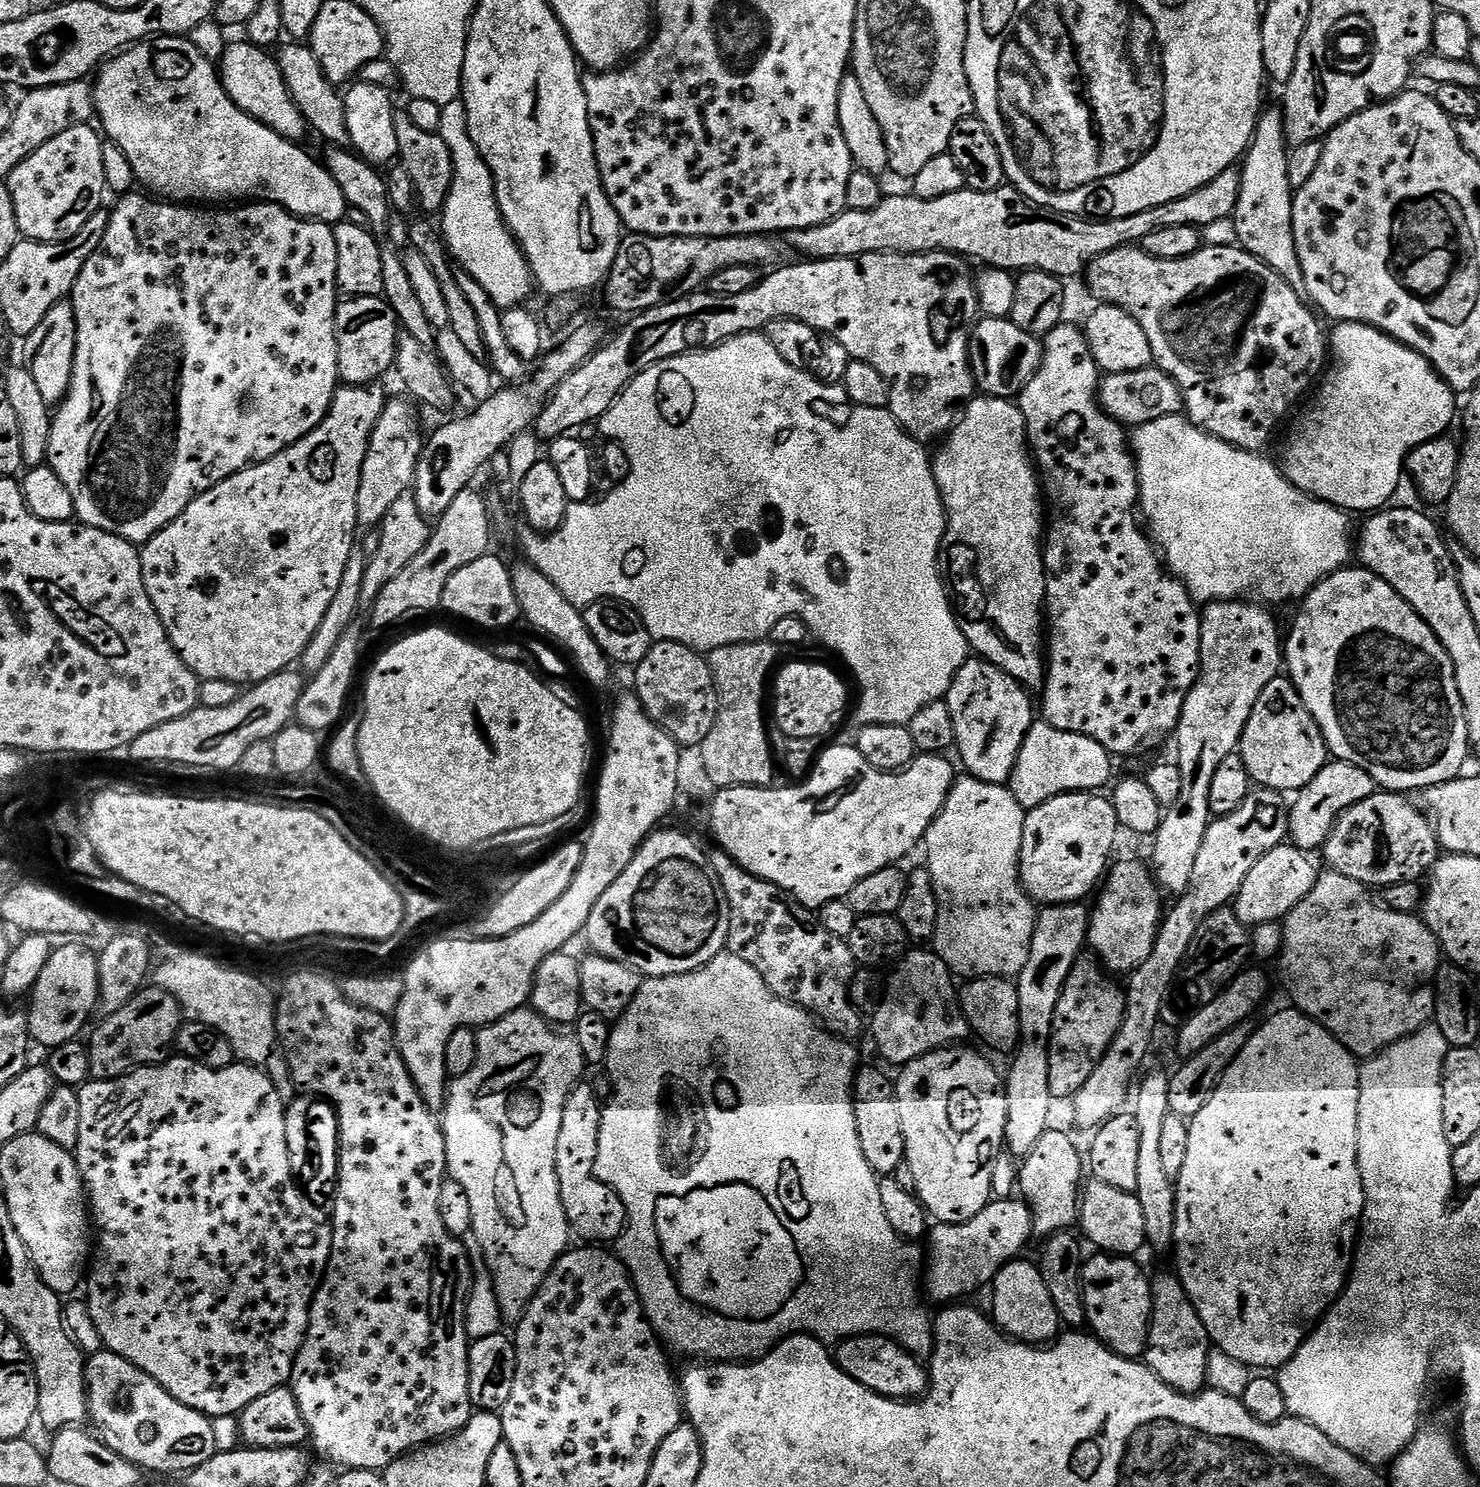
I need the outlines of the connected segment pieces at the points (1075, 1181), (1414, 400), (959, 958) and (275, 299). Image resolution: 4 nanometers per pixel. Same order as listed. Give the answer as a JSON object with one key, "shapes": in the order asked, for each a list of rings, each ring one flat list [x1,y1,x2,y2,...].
{"shapes":[[[1050,1130,1038,1142,1032,1153,1023,1157,1018,1168,1018,1188,1033,1211,1034,1232,1037,1237,1051,1237,1077,1223,1082,1209,1084,1160,1076,1144,1064,1132]],[[1349,320,1337,323,1333,328,1336,329,1330,332,1330,367,1315,389,1315,392,1317,392,1316,397,1312,400,1312,405,1301,414,1300,421,1293,426,1292,433,1288,436,1288,445,1284,448,1282,471,1286,479,1295,488,1302,490,1307,496,1314,497,1315,500,1333,504,1335,508,1343,508,1349,514,1355,514,1355,512,1371,514,1381,511,1391,501,1388,499,1399,490,1400,479,1405,479,1406,476,1409,454,1418,446,1422,446,1431,440,1439,440,1447,433,1444,431,1456,420,1456,400,1458,400,1458,396,1443,377,1436,372,1436,367,1427,358,1422,354,1418,354,1410,346,1406,346,1402,342,1398,342,1394,337,1388,336,1382,330,1378,330,1369,324,1359,324]],[[964,774,952,785,944,808,924,835,922,844,925,849,928,847,928,873,936,883,937,892,946,897,948,933,944,936,942,955,953,973,961,972,964,978,1016,978,1030,958,1038,908,1020,878,1025,815,1026,809,1014,798,1011,787,982,782]],[[128,194,128,195,125,195,125,196,124,196,124,197,123,197,123,198,120,198,120,199,117,199,117,200,120,200,120,201,118,201,118,202,117,202,117,204,116,204,116,209,114,209,114,210,113,210,113,209,111,209,111,212,110,212,110,215,109,215,109,218,108,218,108,225,107,225,107,226,106,226,106,234,105,234,105,235,104,235,104,237,103,237,103,238,102,238,102,242,101,242,101,243,100,243,100,245,99,245,99,246,98,246,98,250,94,250,94,254,90,254,90,258,89,258,89,259,88,259,88,261,87,261,87,262,86,262,86,266,82,266,82,274,78,274,78,282,77,282,77,283,76,283,76,284,75,284,75,285,74,285,74,287,73,287,73,288,72,288,72,294,71,294,71,297,70,297,70,299,71,299,71,301,72,301,72,305,73,305,73,306,74,306,74,318,75,318,75,319,76,319,76,353,75,353,75,354,74,354,74,374,73,374,73,375,72,375,72,381,71,381,71,382,70,382,70,390,69,390,69,391,68,391,68,397,66,397,66,399,65,399,65,400,63,400,63,401,62,401,62,403,60,403,60,404,59,404,59,405,58,405,58,407,57,407,57,408,56,408,56,409,55,409,55,412,54,412,54,415,53,415,53,418,52,418,52,429,51,429,51,430,50,430,50,446,49,446,49,447,48,447,48,458,47,458,47,461,46,461,46,464,47,464,47,467,49,467,49,468,52,468,52,469,53,469,53,470,55,470,55,472,56,472,56,473,57,473,57,474,58,474,58,478,62,478,62,482,66,482,66,490,70,490,70,495,72,495,72,496,73,496,73,497,74,497,74,506,75,506,75,507,76,507,76,514,75,514,75,519,76,519,76,520,77,520,77,521,79,521,79,523,81,523,81,524,89,524,89,525,90,525,90,526,94,526,94,527,95,527,95,528,97,528,97,529,98,529,98,530,106,530,106,531,107,531,107,532,109,532,109,533,110,533,110,534,114,534,114,535,115,535,115,536,121,536,121,538,122,538,122,539,123,539,123,540,128,540,128,541,129,541,129,542,130,542,130,543,131,543,131,544,135,544,135,545,137,545,137,546,143,546,143,545,145,545,145,544,147,544,147,542,148,542,148,540,149,540,149,539,150,539,150,538,154,538,154,537,155,537,155,536,157,536,157,534,158,534,158,533,160,533,160,532,161,532,161,530,163,530,163,529,164,529,164,528,165,528,165,527,166,527,166,526,170,526,170,522,174,522,174,518,178,518,178,514,182,514,182,510,186,510,186,506,190,506,190,502,194,502,194,498,198,498,198,497,199,497,199,496,201,496,201,495,202,495,202,494,206,494,206,490,210,490,210,489,211,489,211,488,213,488,213,487,214,487,214,486,218,486,218,485,219,485,219,484,221,484,221,482,222,482,222,481,223,481,223,480,225,480,225,479,226,479,226,478,230,478,230,477,231,477,231,476,233,476,233,475,234,475,234,474,238,474,238,473,239,473,239,472,240,472,240,471,242,471,242,469,243,469,243,468,251,468,251,467,252,467,252,465,254,465,254,464,261,464,261,463,262,463,262,462,266,462,266,461,267,461,267,460,269,460,269,459,270,459,270,458,274,458,274,457,275,457,275,456,277,456,277,455,278,455,278,453,279,453,279,452,281,452,281,451,282,451,282,450,286,450,286,449,287,449,287,448,289,448,289,446,290,446,290,445,292,445,292,444,293,444,293,443,294,443,294,442,298,442,298,441,299,441,299,440,301,440,301,439,302,439,302,437,304,437,304,436,305,436,305,435,306,435,306,434,310,434,310,433,311,433,311,432,312,432,312,431,314,431,314,429,315,429,315,428,316,428,316,427,318,427,318,426,319,426,319,424,320,424,320,423,322,423,322,421,323,421,323,420,324,420,324,415,326,415,326,413,327,413,327,412,328,412,328,411,329,411,329,410,330,410,330,406,331,406,331,405,332,405,332,400,333,400,333,399,334,399,334,397,336,397,336,389,337,389,337,387,338,387,338,381,339,381,339,380,340,380,340,371,339,371,339,370,338,370,338,346,337,346,337,345,336,345,336,306,337,306,337,303,338,303,338,289,337,289,337,287,336,287,336,275,337,275,337,274,338,274,338,246,334,246,334,228,333,228,333,225,330,225,330,224,323,224,323,222,321,222,321,221,320,221,320,220,305,220,305,219,304,219,304,217,302,217,302,216,295,216,295,214,294,214,294,213,292,213,292,212,288,212,288,211,287,211,287,210,286,210,286,209,285,209,285,208,283,208,283,206,281,206,281,205,280,205,280,204,270,204,270,203,267,203,267,202,244,202,244,203,241,203,241,204,240,204,240,205,239,205,239,206,189,206,189,205,188,205,188,204,187,204,187,203,184,203,184,202,165,202,165,201,164,201,164,200,163,200,163,199,160,199,160,198,153,198,153,197,152,197,152,196,151,196,151,195,148,195,148,194,143,194,143,195,144,195,144,196,136,196,136,195,137,195,137,194]]]}

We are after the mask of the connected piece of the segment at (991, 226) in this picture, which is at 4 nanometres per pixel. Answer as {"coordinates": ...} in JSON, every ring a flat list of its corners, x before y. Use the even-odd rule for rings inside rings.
{"coordinates":[[1233,166,1218,174,1218,178,1214,178,1206,186,1198,186,1198,190,1186,194,1180,200,1162,202,1162,206,1154,206,1150,210,1142,210,1142,214,1130,214,1130,218,1117,220,1089,220,1082,216,1062,214,1053,208,1043,208,1033,200,1026,199,1019,190,1011,186,997,188,994,192,965,190,933,200,923,200,914,194,888,194,878,206,874,206,874,210,845,210,822,226,787,233,786,242,793,252,813,260,837,260,871,252,950,252,973,261,981,260,981,265,984,266,1005,270,1037,268,1061,278,1069,278,1068,276,1076,276,1079,272,1081,275,1102,254,1115,248,1139,245,1158,230,1167,230,1174,226,1194,226,1202,230,1210,226,1210,222,1233,219,1240,194,1240,171,1239,167]]}

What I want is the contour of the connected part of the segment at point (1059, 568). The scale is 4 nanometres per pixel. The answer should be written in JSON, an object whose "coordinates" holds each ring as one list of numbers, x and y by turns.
{"coordinates":[[1062,322,1053,332,1043,337,1044,365,1038,370,1038,374,1034,374,1032,381,1025,386,1018,397,1019,408,1025,415,1028,426,1027,442,1034,453,1035,463,1046,481,1046,500,1051,508,1050,527,1047,529,1044,544,1044,566,1048,574,1046,620,1051,631,1046,636,1046,679,1042,689,1043,719,1063,732,1073,732,1079,736,1094,738,1106,751,1111,752,1113,757,1120,758,1120,756,1128,756,1131,752,1138,751,1147,740,1152,740,1163,732,1175,733,1186,698,1194,690,1196,680,1200,676,1201,609,1181,580,1169,578,1166,575,1161,553,1142,527,1142,520,1138,515,1140,502,1138,461,1130,447,1129,437,1124,437,1125,425,1119,424,1113,416,1108,416,1101,408,1098,393,1102,383,1102,369,1097,366,1095,358,1092,357,1088,337,1079,327,1075,328,1074,325,1068,323]]}

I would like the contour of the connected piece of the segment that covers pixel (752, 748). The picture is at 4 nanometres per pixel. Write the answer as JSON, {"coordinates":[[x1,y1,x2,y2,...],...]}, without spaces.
{"coordinates":[[771,639,755,640,745,644,731,644,707,653,708,665,713,678,716,679,716,694,720,698,720,708,716,711,716,721,710,730,710,734,704,739,703,744,699,745,699,748,710,780,717,789,767,788,775,781,772,779,775,778,776,772,778,773,778,765,774,759,769,725,764,725,764,712,766,716,764,691,767,688,769,691,770,675,777,667,776,658,780,653,782,653,781,649,773,644]]}

